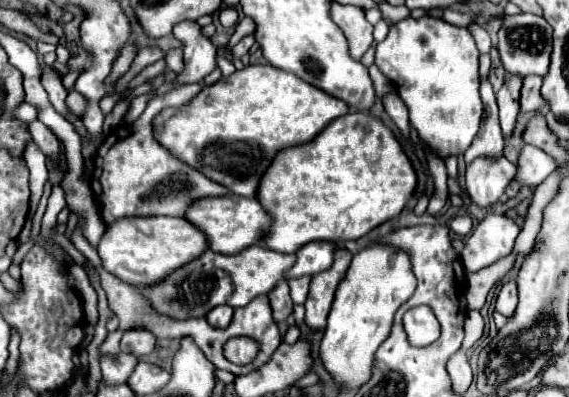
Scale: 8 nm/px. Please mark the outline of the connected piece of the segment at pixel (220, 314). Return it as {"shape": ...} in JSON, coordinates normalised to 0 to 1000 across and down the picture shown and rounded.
{"shape":[[[378,771],[367,791],[364,791],[364,811],[371,816],[371,821],[378,821],[378,826],[395,826],[395,821],[402,821],[402,811],[406,811],[406,801],[409,801],[409,776],[406,771]]]}

